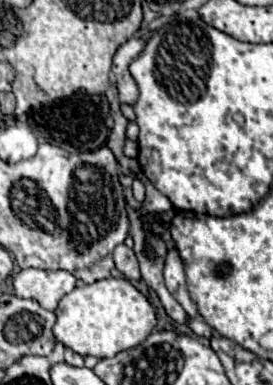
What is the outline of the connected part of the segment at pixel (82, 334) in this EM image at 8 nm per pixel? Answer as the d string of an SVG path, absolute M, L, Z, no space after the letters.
M108 277L90 285L76 285L72 293L60 299L56 307L54 337L82 357L94 355L102 359L140 345L152 333L154 325L156 313L150 301L126 279Z

